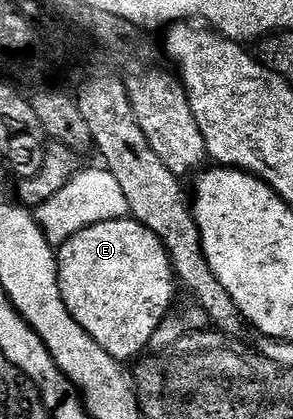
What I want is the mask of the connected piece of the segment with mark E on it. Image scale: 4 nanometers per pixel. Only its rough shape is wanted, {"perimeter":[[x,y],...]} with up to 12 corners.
{"perimeter":[[132,216],[65,240],[69,316],[138,359],[172,313],[175,269]]}

